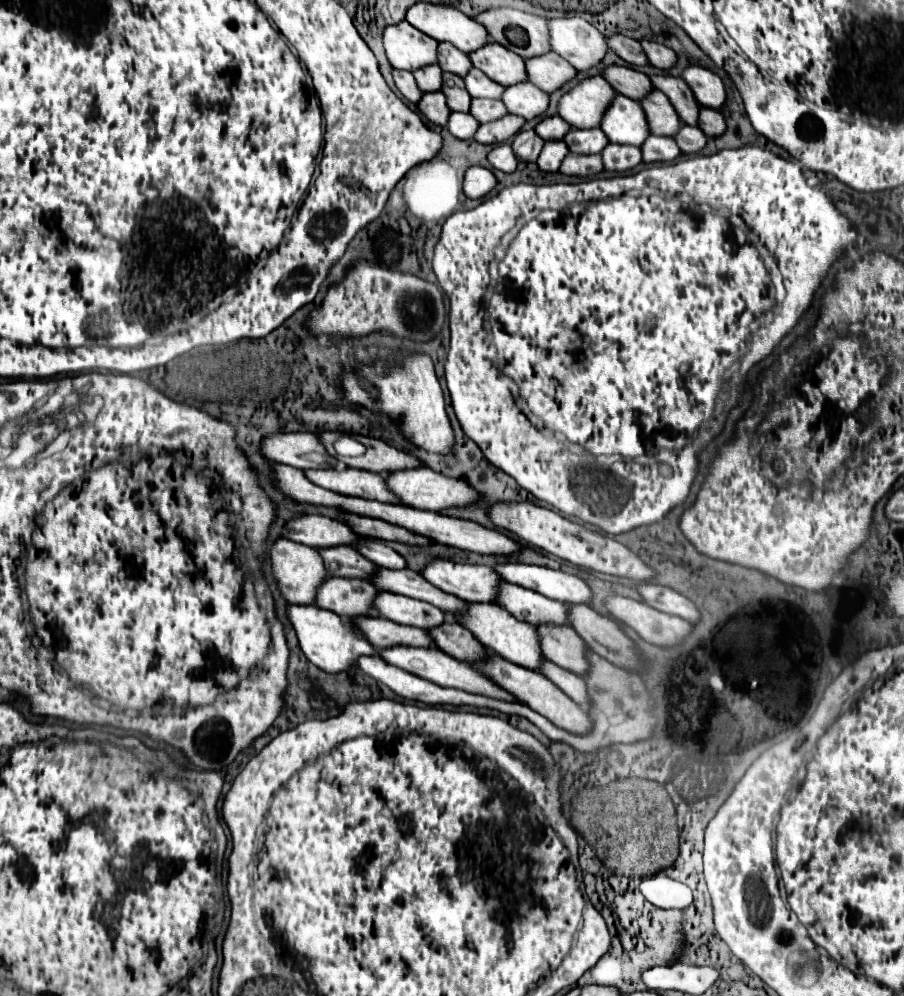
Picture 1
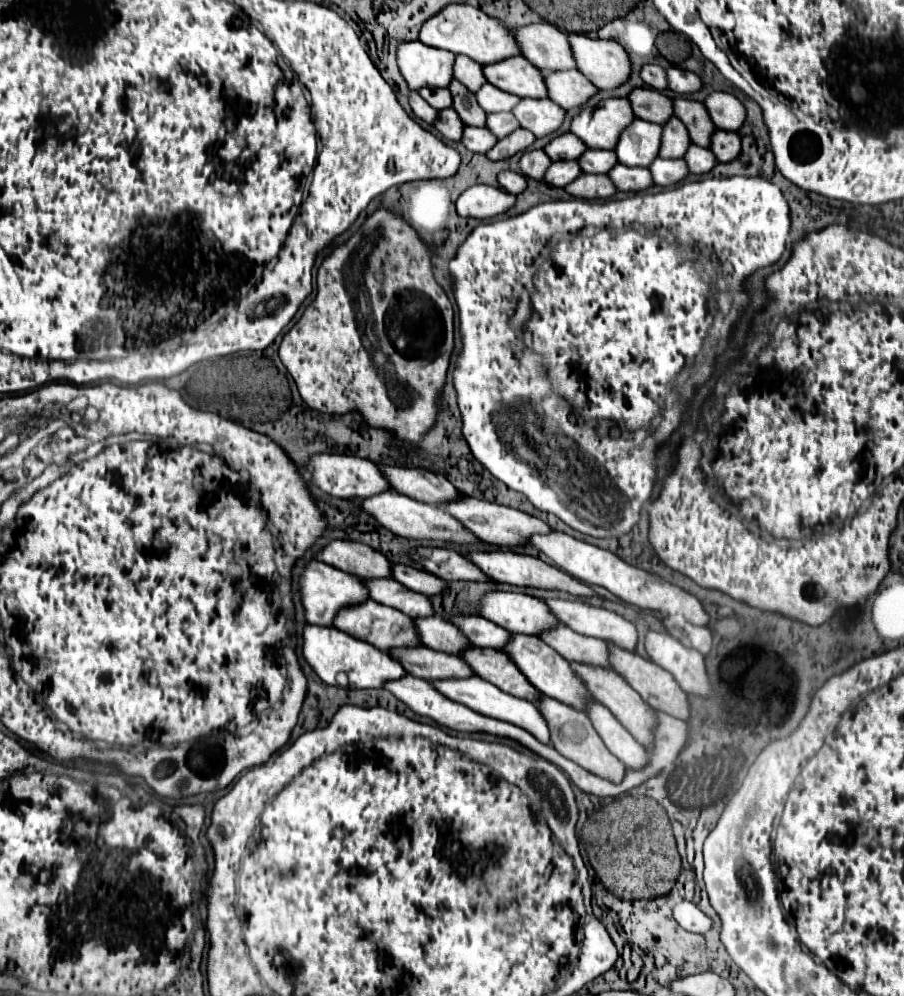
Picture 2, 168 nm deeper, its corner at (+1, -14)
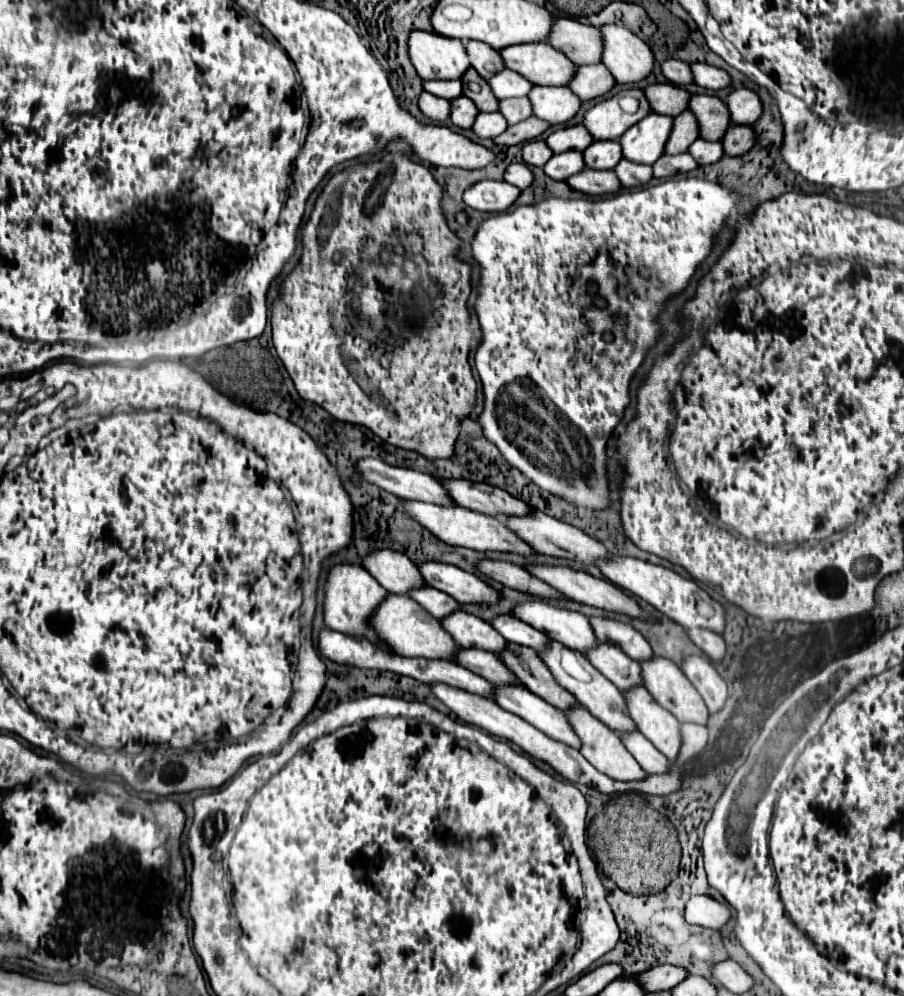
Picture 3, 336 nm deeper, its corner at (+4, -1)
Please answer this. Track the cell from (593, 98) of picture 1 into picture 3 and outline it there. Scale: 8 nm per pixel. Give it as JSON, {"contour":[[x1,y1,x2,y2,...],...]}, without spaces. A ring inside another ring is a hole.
{"contour":[[626,89,626,91,620,91,616,93,614,97,610,99,604,99,600,103,596,103,594,107,590,107,586,113,584,113,584,119,582,119,582,125,588,129,588,133,594,137,594,139,618,139,628,127,632,127,634,123,640,121,640,117,648,115,650,113,650,105,644,97,644,91,642,89],[620,95,632,95,634,99,638,99,640,107,636,113,624,113,618,105,618,97]]}

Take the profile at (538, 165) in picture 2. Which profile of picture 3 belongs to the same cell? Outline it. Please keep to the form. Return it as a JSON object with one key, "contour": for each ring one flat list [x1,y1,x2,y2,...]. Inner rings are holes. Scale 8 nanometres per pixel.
{"contour":[[532,139,532,141,526,141,524,147,522,147,522,159,524,163,528,165,534,165,534,167,542,167,546,165,546,161,552,157,552,149,546,145,546,141,542,139]]}

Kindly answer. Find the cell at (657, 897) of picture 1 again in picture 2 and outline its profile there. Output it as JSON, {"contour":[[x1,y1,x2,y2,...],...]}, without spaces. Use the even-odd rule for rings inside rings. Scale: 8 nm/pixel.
{"contour":[[693,902,677,904,673,910,673,916,681,928,695,932,695,934,705,934,713,926,713,920,707,914,703,914]]}

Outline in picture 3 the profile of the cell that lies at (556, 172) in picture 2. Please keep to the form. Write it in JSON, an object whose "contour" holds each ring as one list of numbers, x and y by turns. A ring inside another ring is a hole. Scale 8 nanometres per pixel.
{"contour":[[566,151,566,153,558,153,554,155,546,165,544,165,544,173,556,181,564,181,570,175,578,173,584,169,584,159,580,151]]}

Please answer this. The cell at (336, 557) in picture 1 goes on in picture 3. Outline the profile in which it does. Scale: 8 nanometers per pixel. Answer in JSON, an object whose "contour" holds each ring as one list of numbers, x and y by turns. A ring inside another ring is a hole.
{"contour":[[428,585,410,589,410,591,408,591,408,597,410,597,410,599,416,599,416,603,422,605,422,607,424,607,428,613,432,613,436,619,446,617,446,613,452,613,452,611,458,609,458,603,456,603,450,595,446,595,446,593,438,591,438,589,434,589,434,587,428,587]]}

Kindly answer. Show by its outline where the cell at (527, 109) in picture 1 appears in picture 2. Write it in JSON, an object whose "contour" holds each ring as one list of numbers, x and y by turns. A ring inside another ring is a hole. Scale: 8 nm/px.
{"contour":[[523,98,519,106,515,106,513,114,519,118,519,124,531,130,537,138,557,132,565,120,565,110,549,98,545,100]]}

